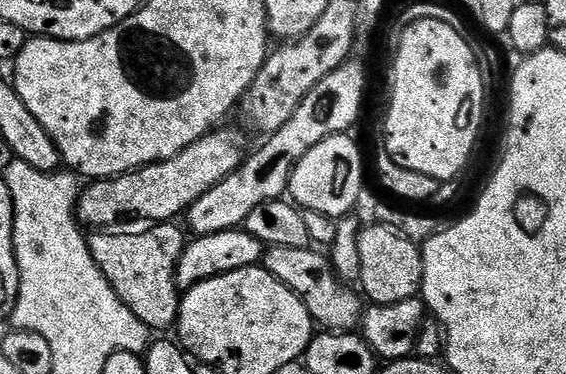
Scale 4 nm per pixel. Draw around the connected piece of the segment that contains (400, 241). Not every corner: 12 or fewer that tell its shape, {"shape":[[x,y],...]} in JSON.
{"shape":[[384,223],[360,230],[357,283],[372,304],[416,298],[420,244]]}

